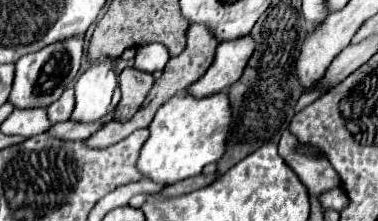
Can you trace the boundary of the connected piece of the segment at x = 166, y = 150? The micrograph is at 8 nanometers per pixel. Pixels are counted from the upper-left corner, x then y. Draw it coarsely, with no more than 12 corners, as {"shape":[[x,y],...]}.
{"shape":[[226,92],[176,94],[136,162],[146,180],[198,176],[224,154]]}

